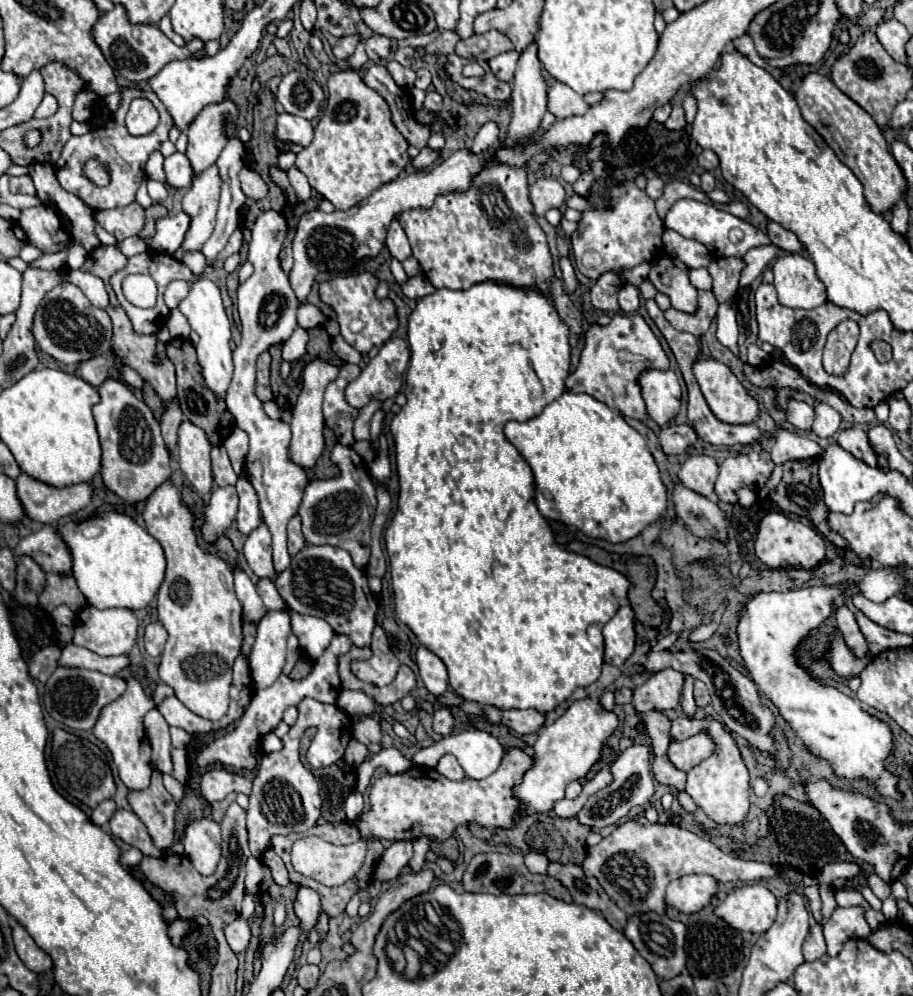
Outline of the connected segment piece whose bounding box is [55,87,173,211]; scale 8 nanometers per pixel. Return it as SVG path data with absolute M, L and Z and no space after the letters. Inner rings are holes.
M123 87L121 89L121 105L119 105L117 113L111 115L111 119L109 119L107 125L103 125L103 127L99 127L95 131L89 131L83 137L71 137L67 141L67 145L63 147L63 153L61 153L59 161L55 165L57 179L59 179L59 183L61 183L61 187L65 191L79 193L79 197L91 209L95 209L95 211L99 211L99 209L113 209L113 207L125 207L125 205L129 205L129 203L135 201L135 191L137 191L141 179L145 177L143 167L145 167L147 157L155 149L159 149L159 145L163 141L167 141L167 133L169 133L171 127L173 127L171 115L167 113L165 105L159 101L159 97L151 89L127 89L127 87ZM135 97L147 97L149 101L153 101L153 105L159 109L159 115L161 115L157 129L151 131L151 133L147 133L147 135L139 135L139 137L129 135L129 131L125 129L125 113L129 109L131 99L135 99ZM91 157L97 157L101 165L109 165L111 167L111 183L107 187L97 187L89 179L83 177L83 173L81 173L83 163L87 159L91 159Z

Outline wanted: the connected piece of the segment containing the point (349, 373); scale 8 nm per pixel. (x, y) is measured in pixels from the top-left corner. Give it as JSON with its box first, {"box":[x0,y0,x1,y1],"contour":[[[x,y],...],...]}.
{"box":[323,363,361,445],"contour":[[[345,363],[339,369],[339,375],[335,381],[331,381],[325,389],[325,401],[323,401],[323,413],[325,413],[325,425],[335,433],[337,441],[341,445],[353,445],[353,423],[357,419],[357,409],[351,407],[345,401],[345,387],[349,381],[359,377],[361,369],[357,365]]]}

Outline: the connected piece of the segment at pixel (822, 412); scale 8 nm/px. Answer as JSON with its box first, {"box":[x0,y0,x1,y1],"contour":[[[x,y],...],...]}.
{"box":[813,403,841,437],"contour":[[[817,403],[815,405],[815,423],[813,431],[819,437],[833,437],[841,425],[841,415],[831,409],[827,403]]]}

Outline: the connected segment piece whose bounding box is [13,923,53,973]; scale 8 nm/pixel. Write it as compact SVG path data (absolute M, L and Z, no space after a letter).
M15 925L13 927L13 943L15 943L15 949L17 949L17 955L19 959L35 973L43 973L43 971L49 971L51 969L51 957L39 949L35 945L35 941L31 939L31 935L25 931L23 925Z

